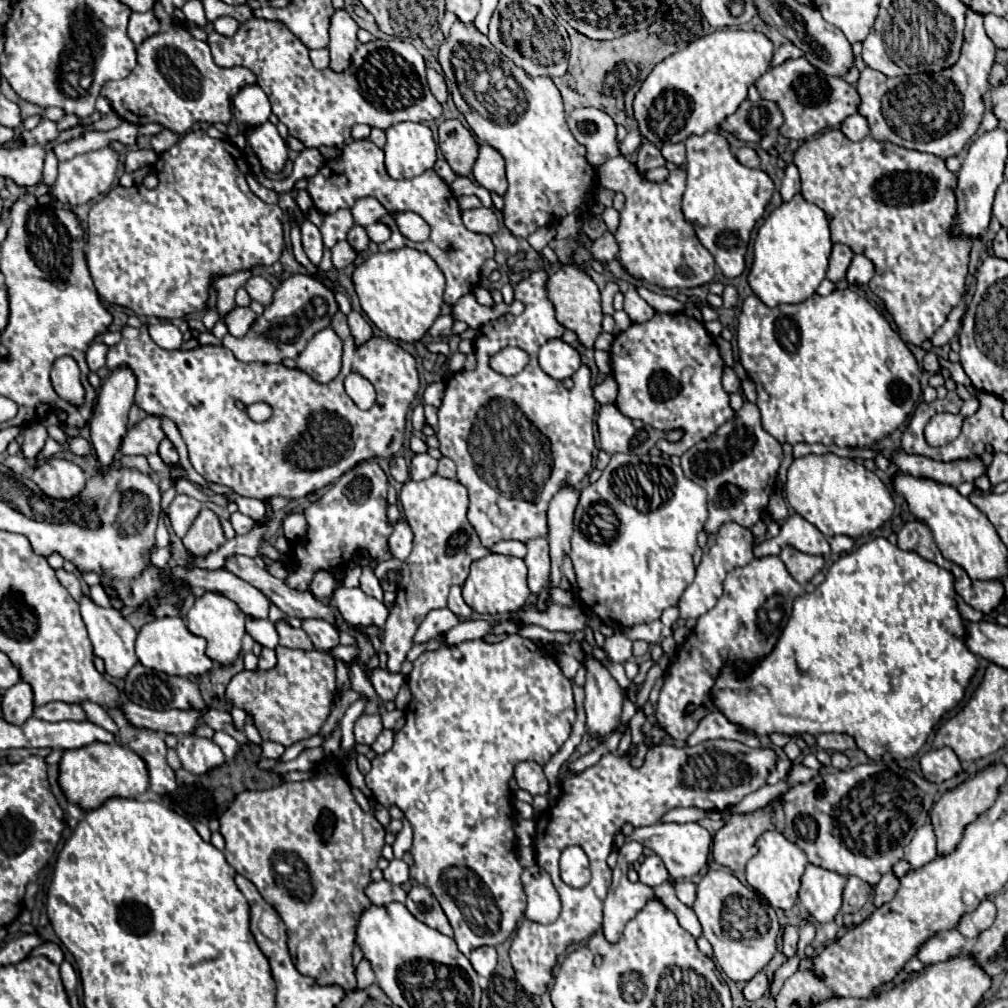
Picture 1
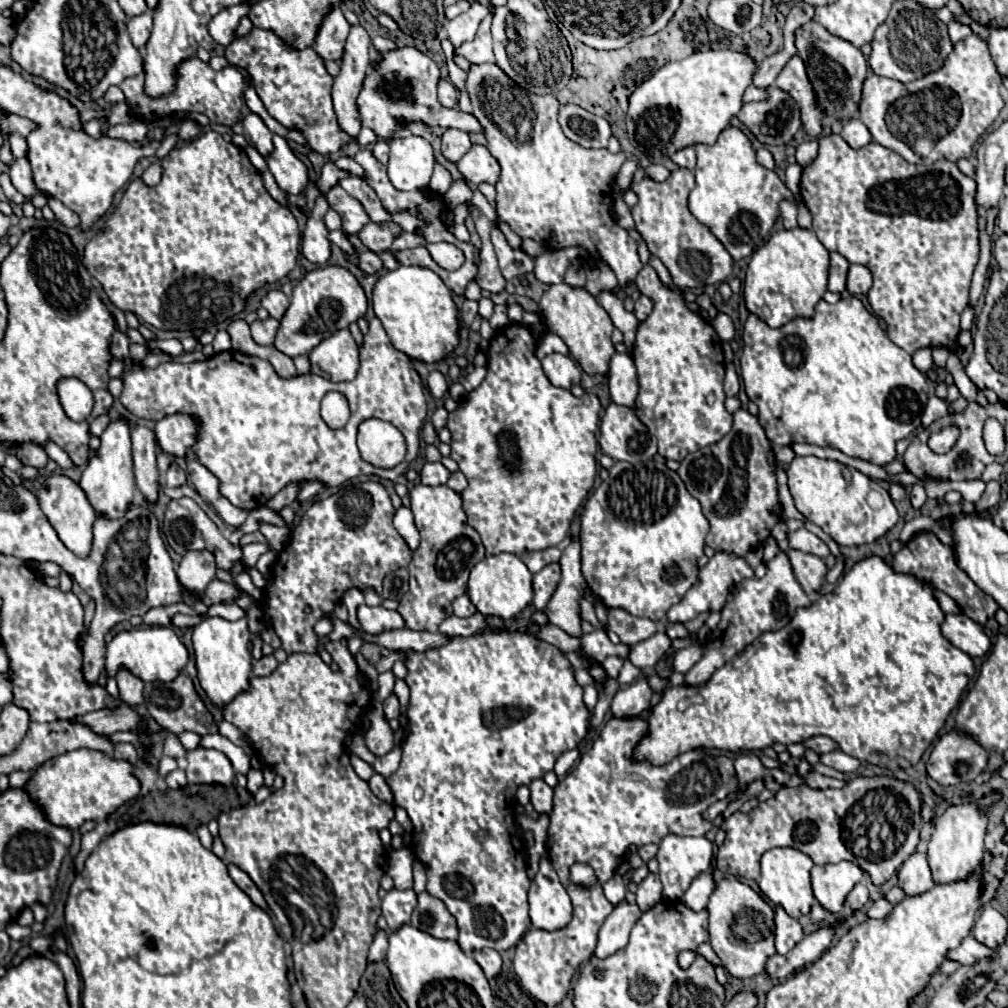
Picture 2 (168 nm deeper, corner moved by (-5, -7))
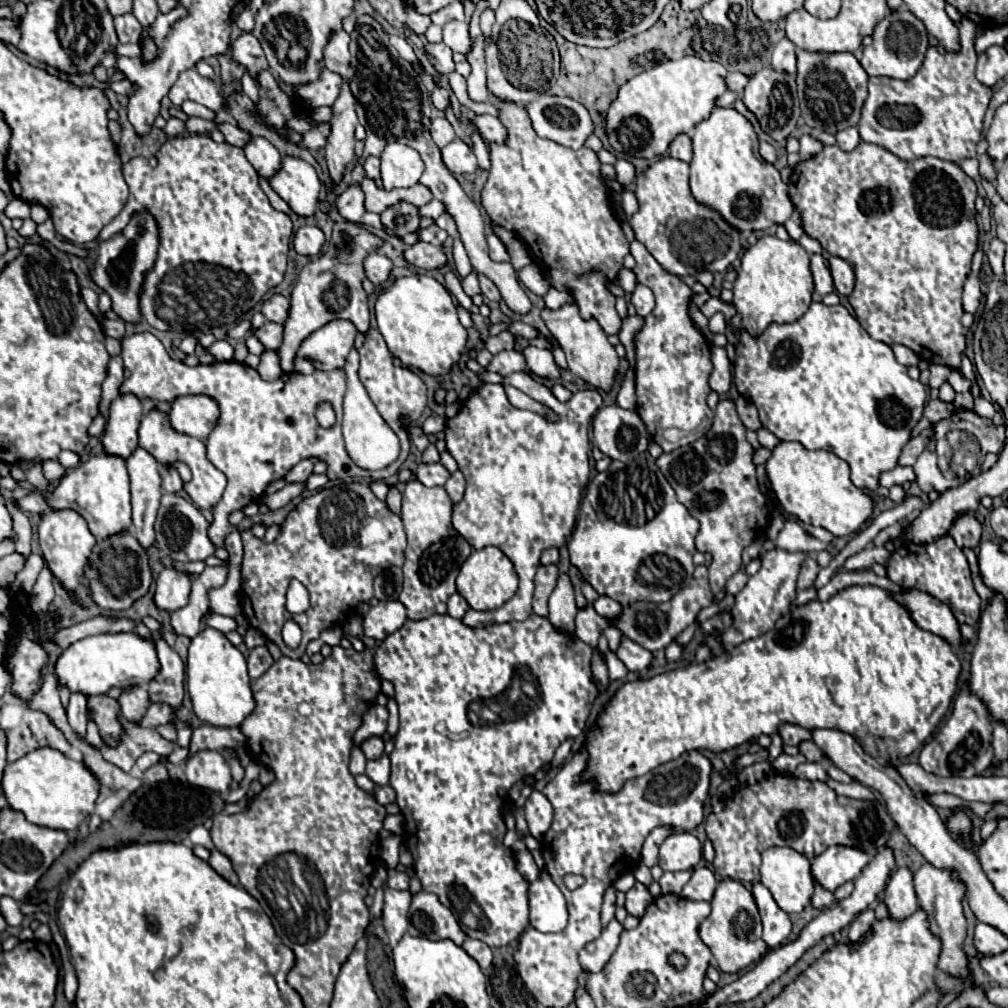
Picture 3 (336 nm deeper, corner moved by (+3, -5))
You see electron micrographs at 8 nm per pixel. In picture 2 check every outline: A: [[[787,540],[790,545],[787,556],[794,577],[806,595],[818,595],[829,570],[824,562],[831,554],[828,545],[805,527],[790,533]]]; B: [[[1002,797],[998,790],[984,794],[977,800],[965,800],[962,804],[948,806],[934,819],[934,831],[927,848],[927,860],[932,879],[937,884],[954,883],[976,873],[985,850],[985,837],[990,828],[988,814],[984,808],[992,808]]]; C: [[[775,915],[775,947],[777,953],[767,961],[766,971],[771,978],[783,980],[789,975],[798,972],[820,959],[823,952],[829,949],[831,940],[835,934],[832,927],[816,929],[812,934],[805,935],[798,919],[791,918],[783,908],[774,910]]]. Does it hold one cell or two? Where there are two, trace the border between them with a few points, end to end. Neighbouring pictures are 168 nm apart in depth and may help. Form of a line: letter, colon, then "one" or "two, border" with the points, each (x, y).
A: two, border (790, 549), (793, 548), (806, 553), (812, 553), (823, 559)
B: one
C: two, border (805, 936), (785, 953), (776, 953)

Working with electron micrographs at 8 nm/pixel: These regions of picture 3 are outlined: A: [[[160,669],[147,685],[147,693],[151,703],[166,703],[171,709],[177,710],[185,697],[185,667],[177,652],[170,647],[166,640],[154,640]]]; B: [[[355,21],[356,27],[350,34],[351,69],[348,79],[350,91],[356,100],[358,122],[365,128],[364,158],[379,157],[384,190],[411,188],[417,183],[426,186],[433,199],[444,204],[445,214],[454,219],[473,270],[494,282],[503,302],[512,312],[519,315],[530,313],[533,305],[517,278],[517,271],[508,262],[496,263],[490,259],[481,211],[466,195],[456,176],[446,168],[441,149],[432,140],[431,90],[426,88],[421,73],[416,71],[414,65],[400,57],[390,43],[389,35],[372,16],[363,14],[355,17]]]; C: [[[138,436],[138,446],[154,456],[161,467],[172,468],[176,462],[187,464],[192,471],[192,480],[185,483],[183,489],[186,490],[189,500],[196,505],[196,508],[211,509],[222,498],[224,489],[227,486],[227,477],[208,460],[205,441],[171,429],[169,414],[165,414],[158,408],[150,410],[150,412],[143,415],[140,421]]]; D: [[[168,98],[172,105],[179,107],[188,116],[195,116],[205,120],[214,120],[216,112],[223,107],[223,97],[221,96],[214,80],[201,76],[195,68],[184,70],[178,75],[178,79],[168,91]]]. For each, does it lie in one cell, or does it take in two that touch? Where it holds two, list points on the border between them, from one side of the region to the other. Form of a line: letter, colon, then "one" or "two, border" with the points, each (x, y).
A: one
B: two, border (379, 157), (390, 141), (400, 141), (409, 145), (418, 154), (424, 167), (419, 182)
C: one
D: two, border (178, 106), (184, 100), (191, 99), (215, 112)

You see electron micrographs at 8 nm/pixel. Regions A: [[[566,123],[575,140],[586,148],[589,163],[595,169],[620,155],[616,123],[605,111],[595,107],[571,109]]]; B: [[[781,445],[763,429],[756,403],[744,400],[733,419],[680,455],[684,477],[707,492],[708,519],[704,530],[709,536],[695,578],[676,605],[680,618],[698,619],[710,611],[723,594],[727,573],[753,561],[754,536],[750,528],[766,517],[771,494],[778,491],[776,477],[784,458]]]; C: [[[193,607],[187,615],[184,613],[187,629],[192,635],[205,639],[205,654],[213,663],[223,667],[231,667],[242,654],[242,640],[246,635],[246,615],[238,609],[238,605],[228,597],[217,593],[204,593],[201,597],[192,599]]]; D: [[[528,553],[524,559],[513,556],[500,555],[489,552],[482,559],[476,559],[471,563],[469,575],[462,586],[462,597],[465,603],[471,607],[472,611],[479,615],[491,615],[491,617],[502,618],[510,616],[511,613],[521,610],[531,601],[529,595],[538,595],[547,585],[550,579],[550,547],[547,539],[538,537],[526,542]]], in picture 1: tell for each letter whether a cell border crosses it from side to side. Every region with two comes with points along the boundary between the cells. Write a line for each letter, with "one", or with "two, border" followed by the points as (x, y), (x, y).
A: one
B: two, border (749, 528), (731, 521), (724, 523), (715, 532), (708, 534)
C: one
D: two, border (524, 559), (523, 561), (527, 568), (527, 585), (531, 593)

